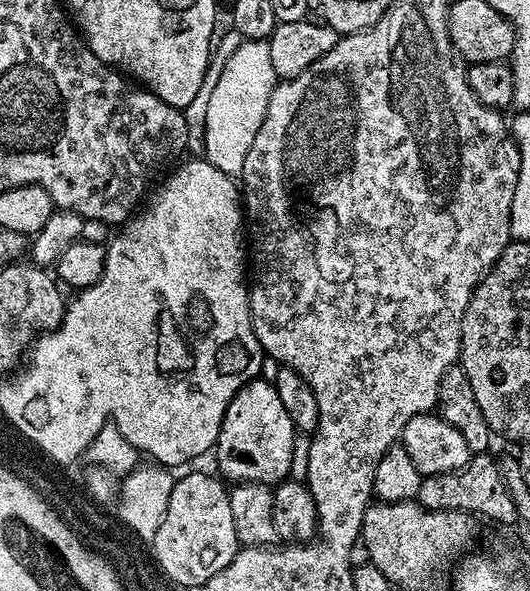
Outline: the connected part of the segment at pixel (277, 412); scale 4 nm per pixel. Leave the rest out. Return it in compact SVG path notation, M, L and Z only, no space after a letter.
M264 377L251 379L230 401L226 413L222 417L220 432L216 438L214 456L220 466L219 474L225 480L233 479L233 484L264 483L275 485L284 482L290 475L290 457L294 457L294 441L298 432L290 421L290 413L282 406L282 397L278 397L275 382L264 380Z

